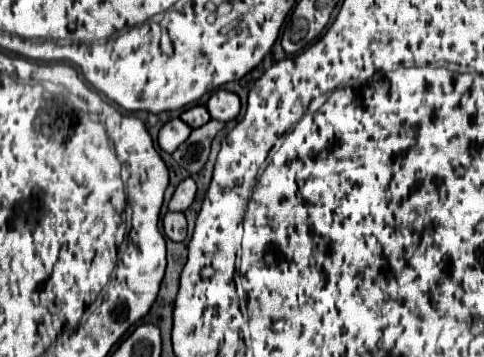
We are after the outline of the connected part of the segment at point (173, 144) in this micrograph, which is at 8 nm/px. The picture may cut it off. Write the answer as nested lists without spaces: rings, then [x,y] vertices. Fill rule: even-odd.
[[[170,119],[166,125],[162,125],[160,133],[158,133],[158,145],[162,151],[172,153],[178,149],[180,143],[184,143],[190,135],[190,127],[182,121],[182,119]]]

